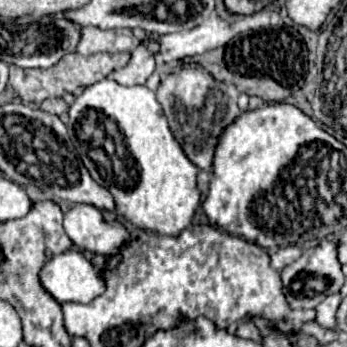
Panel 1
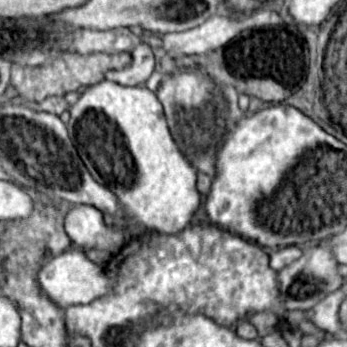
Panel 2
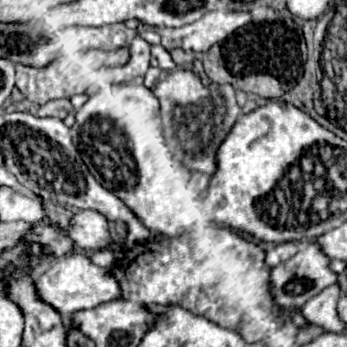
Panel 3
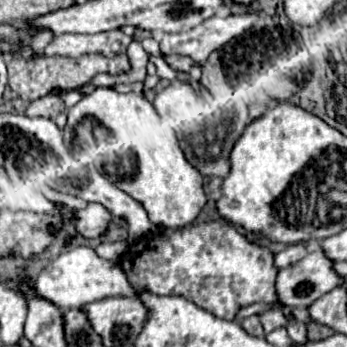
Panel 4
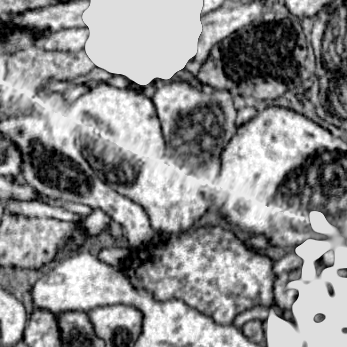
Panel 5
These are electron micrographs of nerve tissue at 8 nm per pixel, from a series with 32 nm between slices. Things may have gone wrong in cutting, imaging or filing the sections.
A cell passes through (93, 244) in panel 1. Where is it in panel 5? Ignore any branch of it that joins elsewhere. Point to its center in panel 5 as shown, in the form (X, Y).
(97, 223)

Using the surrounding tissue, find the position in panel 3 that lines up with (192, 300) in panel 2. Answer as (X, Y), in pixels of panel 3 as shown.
(195, 304)

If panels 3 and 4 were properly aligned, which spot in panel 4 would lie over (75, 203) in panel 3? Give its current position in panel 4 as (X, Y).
(78, 196)

